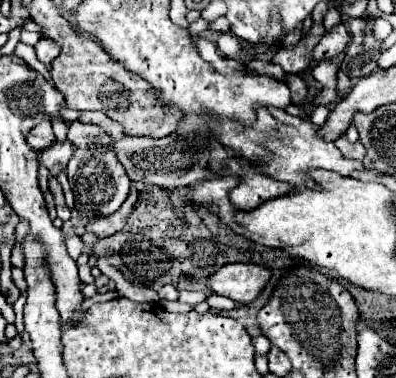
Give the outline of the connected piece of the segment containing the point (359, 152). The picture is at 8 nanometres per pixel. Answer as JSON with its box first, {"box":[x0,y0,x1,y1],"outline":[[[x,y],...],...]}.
{"box":[335,137,365,159],"outline":[[[341,137],[341,139],[337,139],[335,141],[335,145],[339,147],[339,151],[343,153],[343,155],[347,155],[349,159],[363,159],[365,157],[365,147],[357,141],[357,143],[349,143],[345,137]]]}

